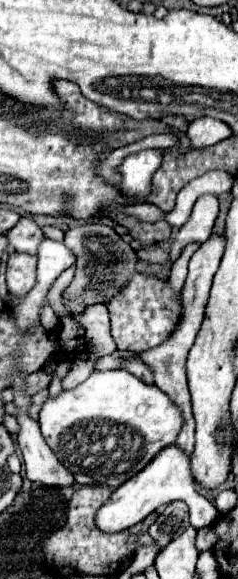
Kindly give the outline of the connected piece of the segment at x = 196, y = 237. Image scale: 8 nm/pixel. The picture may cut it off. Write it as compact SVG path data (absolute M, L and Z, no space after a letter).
M203 194L201 200L195 202L189 220L179 228L175 240L171 242L171 252L169 252L169 262L167 264L173 264L187 244L191 244L191 242L201 244L203 240L209 240L213 224L217 220L217 214L219 214L217 196Z

